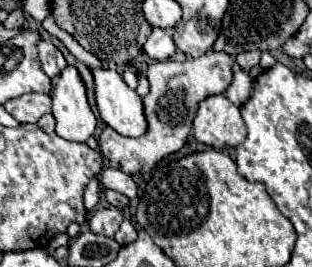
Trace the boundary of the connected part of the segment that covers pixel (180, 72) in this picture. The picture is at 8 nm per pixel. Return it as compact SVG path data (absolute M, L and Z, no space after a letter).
M207 50L203 56L185 62L173 62L173 60L153 62L147 70L151 92L143 98L143 104L147 108L149 132L139 138L125 138L121 134L113 134L111 128L105 128L99 136L101 154L107 160L119 162L119 168L127 174L149 172L159 160L183 148L191 132L191 122L197 112L197 104L207 96L223 94L227 90L233 76L231 66L233 58L227 56L227 52L215 52L215 50Z

